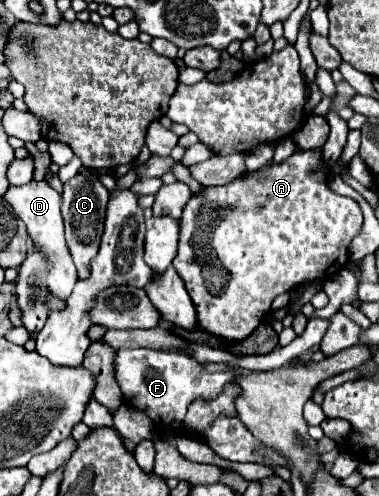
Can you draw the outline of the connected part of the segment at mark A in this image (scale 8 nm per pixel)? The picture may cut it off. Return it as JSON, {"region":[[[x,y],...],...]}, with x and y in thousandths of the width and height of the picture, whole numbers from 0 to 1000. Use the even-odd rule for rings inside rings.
{"region":[[[784,298],[757,323],[747,323],[736,331],[715,327],[673,347],[646,347],[646,355],[625,355],[625,363],[609,363],[604,371],[588,371],[588,375],[536,375],[530,387],[509,391],[504,403],[488,411],[472,456],[478,456],[472,460],[472,504],[456,524],[456,536],[462,536],[467,552],[483,560],[488,581],[520,621],[520,645],[530,649],[530,661],[599,690],[631,690],[631,685],[652,681],[704,641],[699,633],[715,625],[715,609],[736,593],[763,589],[768,581],[778,581],[784,573],[799,573],[799,569],[826,569],[836,560],[863,565],[868,556],[879,556],[884,548],[894,548],[900,540],[916,536],[921,492],[958,460],[958,427],[953,427],[953,415],[942,411],[942,403],[894,395],[868,379],[868,335],[858,323],[847,323],[847,298],[826,298],[826,302]]]}

